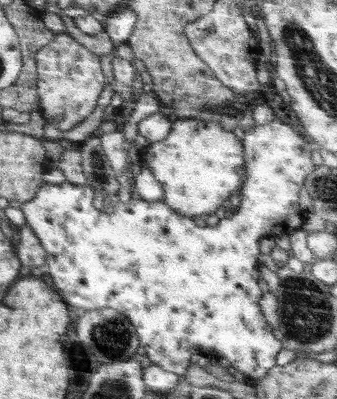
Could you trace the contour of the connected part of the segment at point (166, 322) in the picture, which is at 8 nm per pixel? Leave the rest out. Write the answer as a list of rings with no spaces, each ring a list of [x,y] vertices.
[[[277,117],[275,121],[269,124],[259,125],[255,123],[251,130],[245,132],[243,145],[246,146],[246,179],[240,189],[240,206],[237,212],[227,214],[215,226],[207,224],[207,226],[201,227],[195,224],[194,219],[183,217],[180,213],[171,209],[169,205],[165,205],[162,200],[149,202],[136,196],[133,196],[126,203],[119,201],[115,204],[115,211],[112,214],[107,214],[93,205],[96,191],[91,184],[79,185],[69,181],[57,185],[45,183],[35,199],[21,204],[28,219],[27,225],[33,227],[38,233],[38,237],[43,242],[43,246],[48,253],[46,270],[53,277],[53,281],[57,285],[56,290],[59,293],[63,293],[65,301],[71,307],[81,307],[81,309],[86,311],[102,308],[112,308],[119,311],[133,324],[140,343],[141,353],[149,363],[158,365],[161,369],[179,377],[183,377],[187,368],[190,367],[191,357],[200,353],[211,359],[219,357],[227,359],[232,365],[231,369],[237,369],[247,382],[262,380],[264,376],[267,376],[270,369],[276,366],[275,357],[281,351],[282,341],[275,339],[275,335],[271,333],[271,327],[267,325],[267,321],[265,321],[265,317],[261,315],[261,309],[259,309],[259,301],[261,301],[261,295],[263,295],[259,285],[257,285],[257,281],[260,281],[259,273],[257,273],[259,239],[269,235],[271,229],[289,229],[290,235],[293,231],[299,229],[301,223],[305,222],[303,221],[303,209],[297,203],[297,195],[299,195],[303,183],[306,183],[309,173],[313,171],[311,145],[309,145],[309,140],[301,139],[301,135],[297,131],[289,129],[289,124],[281,123]]]

